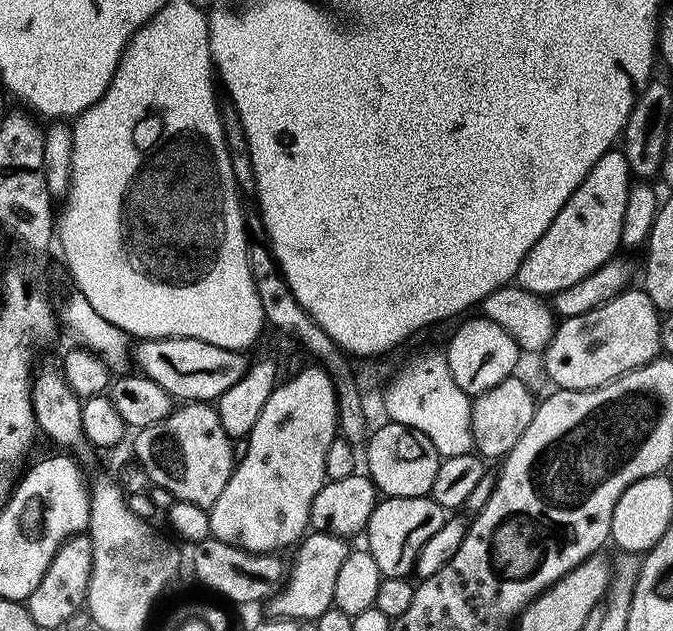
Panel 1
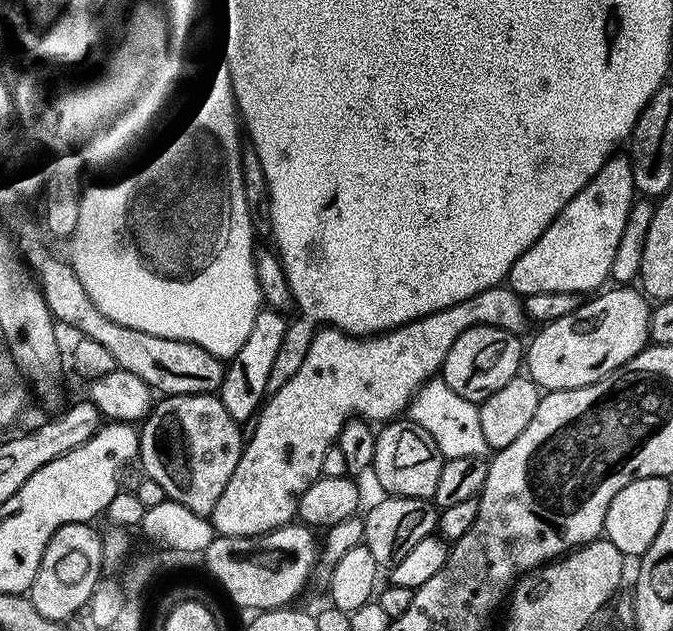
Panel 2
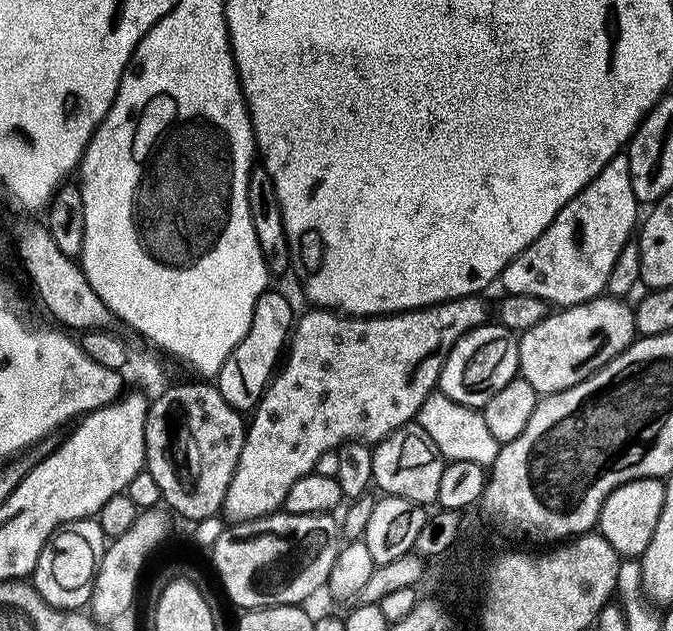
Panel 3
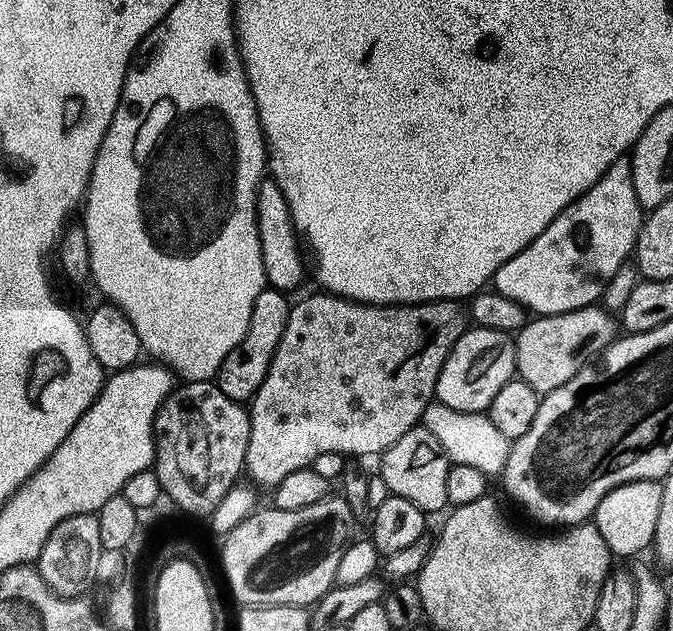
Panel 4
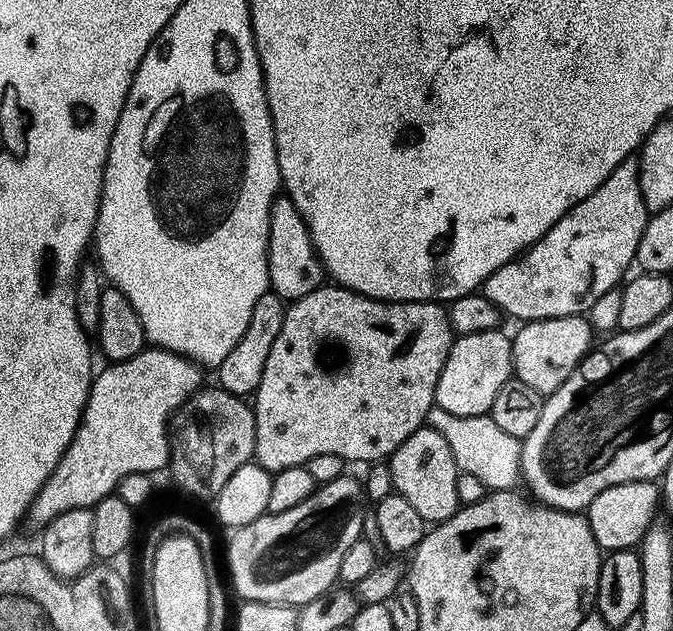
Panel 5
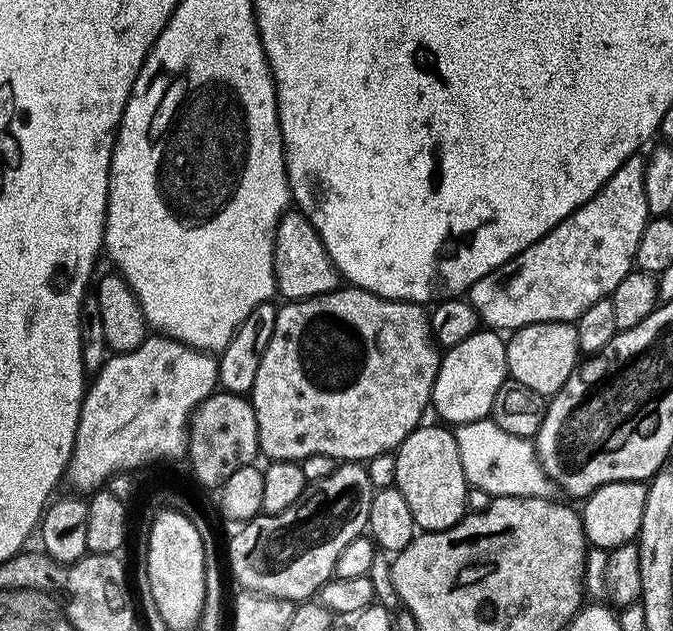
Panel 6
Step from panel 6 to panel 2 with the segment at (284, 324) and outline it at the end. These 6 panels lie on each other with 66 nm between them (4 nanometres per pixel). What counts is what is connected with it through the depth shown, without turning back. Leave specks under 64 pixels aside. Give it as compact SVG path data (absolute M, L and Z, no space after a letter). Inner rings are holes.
M497 286L466 298L466 302L446 306L446 310L426 314L400 328L393 328L391 332L374 336L349 336L331 326L321 327L321 332L309 342L296 373L276 393L273 391L265 399L255 417L256 429L252 437L247 437L238 466L234 466L234 474L230 474L230 482L226 482L226 490L222 490L222 498L218 498L212 511L210 521L215 531L222 536L262 536L281 528L283 524L293 523L297 515L294 498L300 497L315 480L320 479L322 458L326 458L326 450L337 443L350 414L367 422L397 419L426 381L441 371L446 354L450 354L450 346L454 346L458 337L466 330L483 324L520 334L526 325L521 297L507 286Z

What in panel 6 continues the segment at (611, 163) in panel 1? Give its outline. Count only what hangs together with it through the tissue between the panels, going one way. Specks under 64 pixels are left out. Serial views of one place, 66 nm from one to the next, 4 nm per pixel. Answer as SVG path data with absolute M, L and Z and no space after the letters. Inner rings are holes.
M637 154L632 156L625 162L615 174L608 179L598 190L598 194L594 194L592 200L588 200L579 208L574 210L574 214L570 214L562 222L558 222L558 226L554 226L554 230L547 232L542 238L538 238L538 242L534 242L526 250L522 250L514 258L510 258L502 266L498 266L494 270L490 270L490 274L486 274L486 278L478 278L478 282L474 282L474 286L469 288L466 293L468 303L474 306L474 310L479 314L481 321L489 329L492 330L515 330L517 328L525 328L527 324L541 324L542 322L562 322L567 324L580 319L582 314L586 314L586 310L590 310L590 306L594 306L594 302L611 297L612 292L618 286L618 282L622 282L622 278L626 278L628 272L633 271L636 263L636 251L638 250L638 242L642 238L642 230L649 222L648 207L646 206L646 168L647 163L643 155Z

